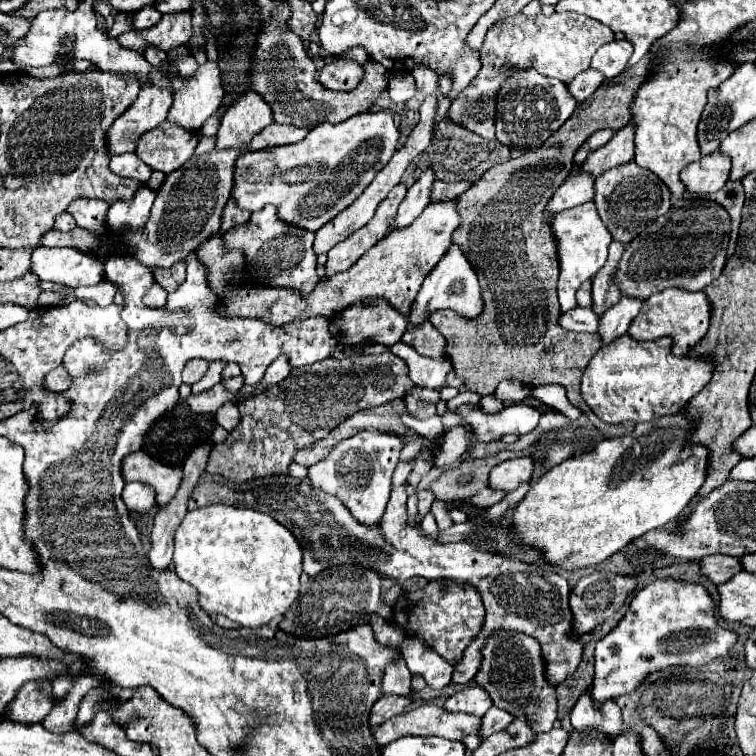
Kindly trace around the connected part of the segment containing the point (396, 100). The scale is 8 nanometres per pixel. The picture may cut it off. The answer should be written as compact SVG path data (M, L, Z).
M409 72L389 74L389 98L393 104L403 104L415 94L417 94L417 86Z

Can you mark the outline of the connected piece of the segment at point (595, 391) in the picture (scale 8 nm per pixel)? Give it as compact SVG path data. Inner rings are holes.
M627 334L609 346L601 346L599 352L591 358L589 366L581 378L581 396L587 406L607 424L625 424L625 422L651 422L667 414L675 414L685 408L685 404L707 384L713 364L709 360L699 360L693 356L673 356L671 338L659 338L653 342L637 342Z

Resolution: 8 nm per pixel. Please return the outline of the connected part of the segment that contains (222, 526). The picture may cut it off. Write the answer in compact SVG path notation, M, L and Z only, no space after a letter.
M225 504L203 506L187 512L183 522L175 530L175 554L173 554L175 574L197 590L199 606L209 616L223 614L245 628L259 628L273 620L275 616L283 616L291 608L301 588L299 582L301 560L303 550L297 538L269 514L251 508L237 508Z

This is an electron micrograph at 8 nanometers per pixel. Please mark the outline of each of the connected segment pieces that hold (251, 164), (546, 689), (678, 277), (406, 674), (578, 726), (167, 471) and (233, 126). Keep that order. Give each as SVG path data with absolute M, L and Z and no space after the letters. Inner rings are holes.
M385 110L357 114L341 124L323 122L297 144L263 148L239 156L235 162L231 198L241 210L249 212L273 204L283 222L315 232L343 212L371 184L375 174L383 170L395 154L397 140L399 130L393 124L393 114ZM311 162L327 164L317 166L317 172L313 166L311 178Z
M503 630L487 642L475 684L487 690L495 706L507 710L513 716L523 714L529 726L537 732L549 732L557 720L557 698L555 688L545 682L543 668L545 666L541 666L541 650L537 650L537 642L533 642L533 638Z
M703 198L679 200L667 214L657 218L653 226L625 246L613 282L623 296L639 300L663 292L665 288L681 288L689 292L703 290L721 274L727 262L729 230L729 214L717 202Z
M400 655L397 663L389 664L385 669L383 692L385 694L409 694L411 692L409 678L412 678L412 674Z
M589 692L579 698L569 718L575 730L583 734L595 730L595 732L601 732L607 740L621 734L621 728L623 728L619 706L613 700L605 704L593 704L589 698Z
M139 450L125 458L123 476L125 476L125 482L145 482L153 486L157 490L159 506L167 506L175 498L181 486L183 468L161 464L151 456L147 456L143 450Z
M255 92L241 94L223 114L217 132L217 148L245 146L255 134L273 122L269 104Z

